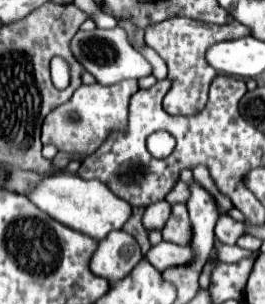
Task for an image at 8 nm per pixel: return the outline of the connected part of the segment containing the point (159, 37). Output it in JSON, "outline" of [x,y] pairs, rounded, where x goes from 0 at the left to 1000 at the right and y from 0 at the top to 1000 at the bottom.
{"outline":[[[645,56],[600,76],[562,76],[540,102],[547,141],[570,161],[585,161],[638,220],[638,260],[653,266],[653,280],[615,326],[615,352],[638,365],[638,378],[736,378],[774,352],[796,260],[819,247],[819,234],[789,227],[774,201],[774,161],[819,135],[940,115],[940,95],[925,95],[925,82],[894,69],[872,69],[864,82],[789,82],[766,69],[691,56]]]}

